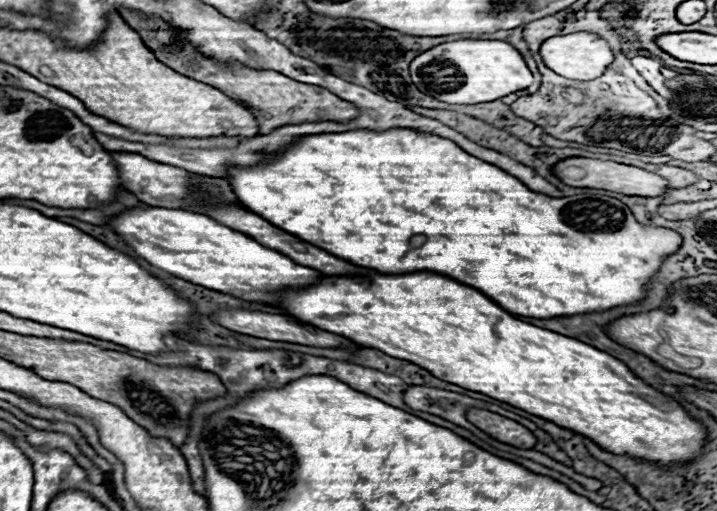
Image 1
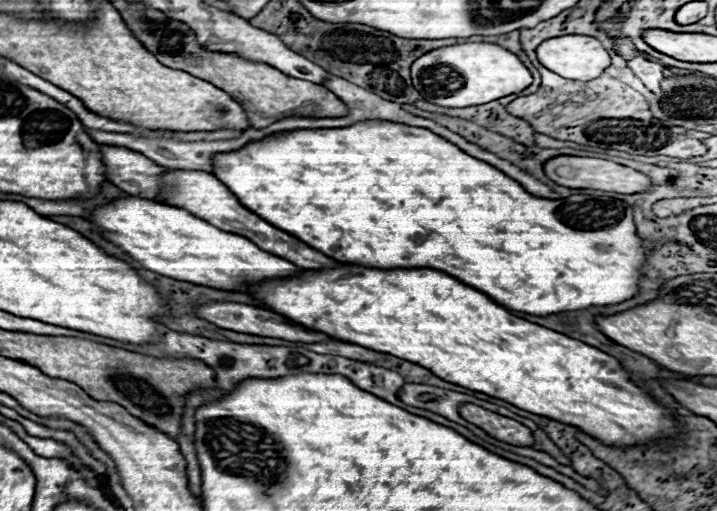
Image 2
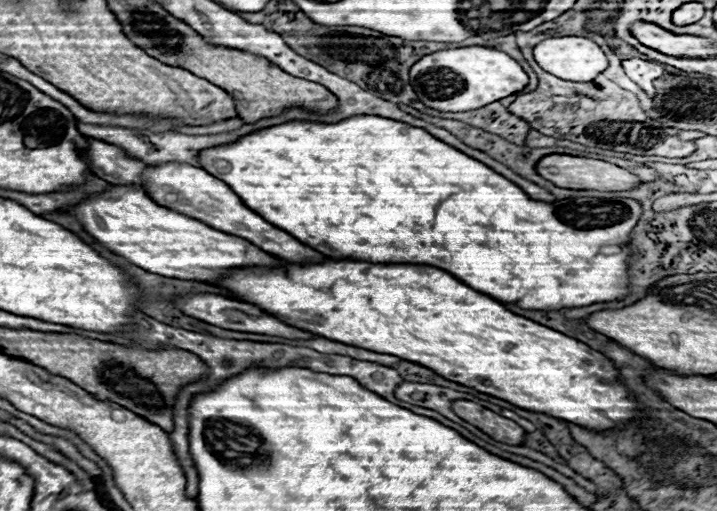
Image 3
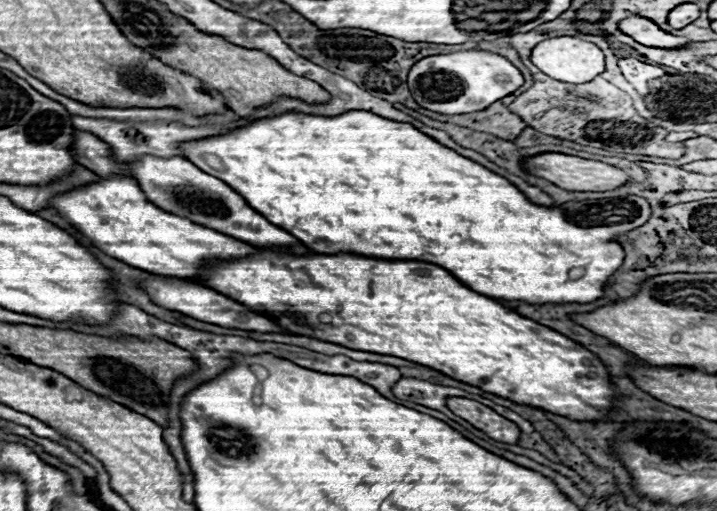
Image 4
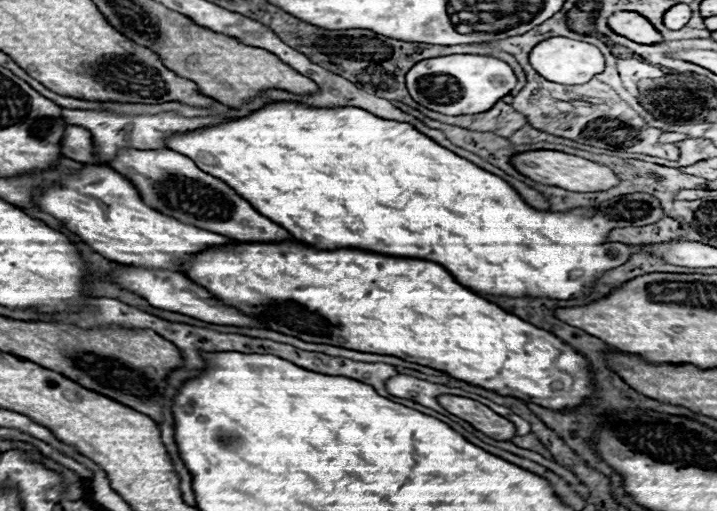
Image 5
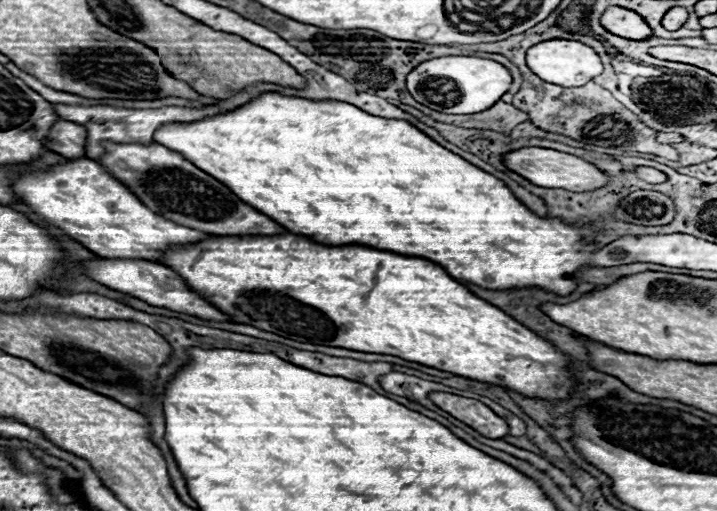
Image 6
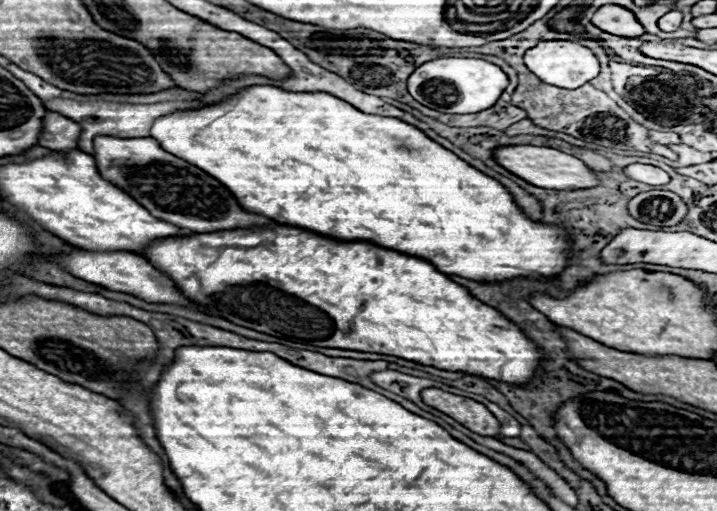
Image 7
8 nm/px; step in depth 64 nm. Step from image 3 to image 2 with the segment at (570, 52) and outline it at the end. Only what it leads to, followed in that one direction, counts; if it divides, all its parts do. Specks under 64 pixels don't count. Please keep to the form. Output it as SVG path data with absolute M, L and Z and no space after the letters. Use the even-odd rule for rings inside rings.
M584 34L548 38L536 48L536 54L540 64L554 74L580 82L598 78L598 74L610 66L610 54L604 50L604 46L598 40L594 42L592 36Z

